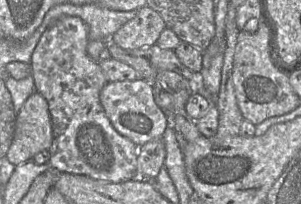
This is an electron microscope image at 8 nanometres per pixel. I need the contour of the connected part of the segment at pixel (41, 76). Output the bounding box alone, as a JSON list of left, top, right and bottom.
[31,16,139,183]

